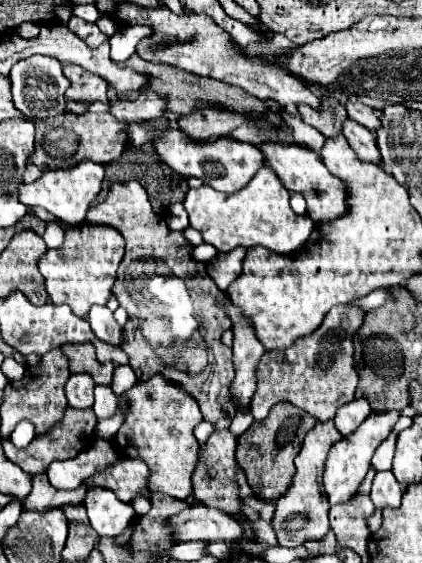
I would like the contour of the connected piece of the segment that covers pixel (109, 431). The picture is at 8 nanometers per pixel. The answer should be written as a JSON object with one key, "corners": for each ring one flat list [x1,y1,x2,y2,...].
{"corners":[[118,407,118,411,116,411,114,417,110,417,110,419,100,419,98,425,96,425,96,435,102,437,102,439,110,439,110,437,114,437,116,431,120,429,122,421,124,421,124,415,122,415,124,409,126,409,126,407]]}

